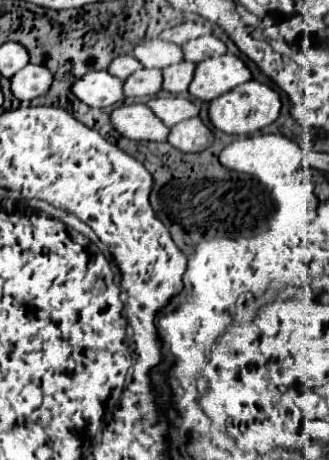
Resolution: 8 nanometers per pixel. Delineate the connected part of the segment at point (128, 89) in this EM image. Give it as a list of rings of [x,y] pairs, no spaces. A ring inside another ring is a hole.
[[[139,69],[125,79],[125,97],[147,97],[161,91],[161,69]]]

